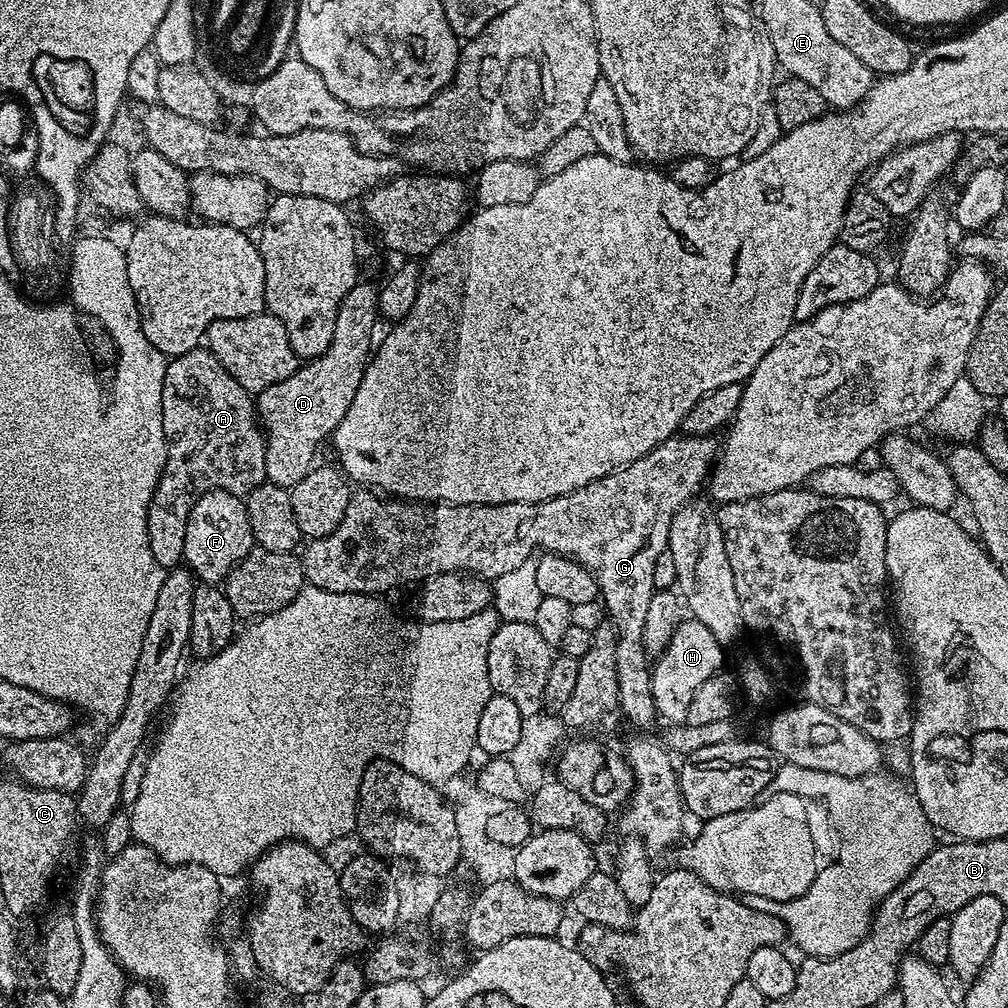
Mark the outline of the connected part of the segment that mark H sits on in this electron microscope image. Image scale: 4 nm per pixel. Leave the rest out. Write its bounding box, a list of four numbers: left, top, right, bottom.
[651,618,725,725]

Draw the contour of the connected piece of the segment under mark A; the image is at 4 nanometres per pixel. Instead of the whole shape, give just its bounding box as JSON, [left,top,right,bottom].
[146,346,265,570]

